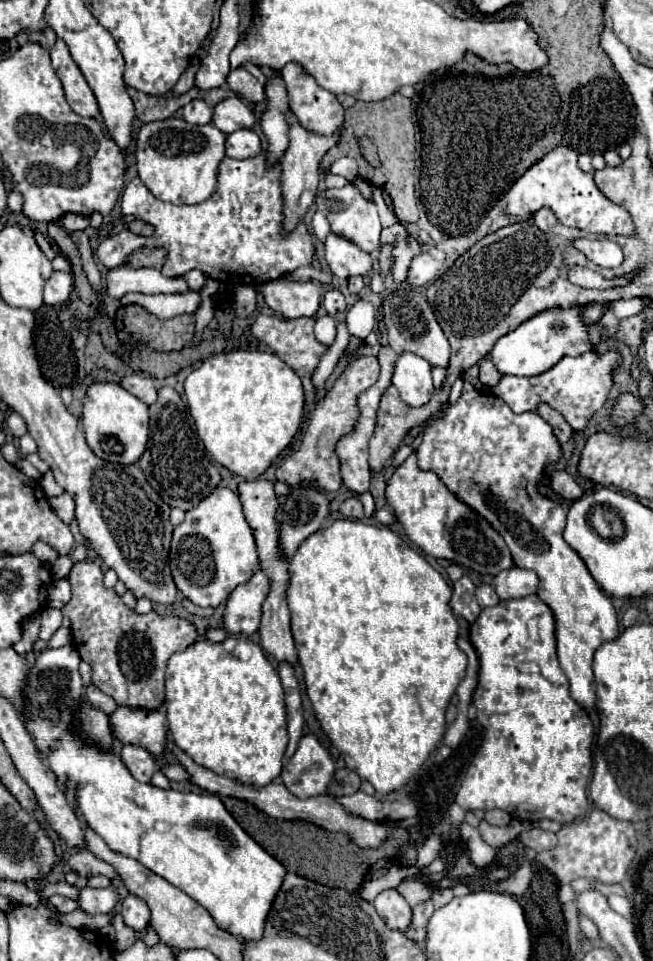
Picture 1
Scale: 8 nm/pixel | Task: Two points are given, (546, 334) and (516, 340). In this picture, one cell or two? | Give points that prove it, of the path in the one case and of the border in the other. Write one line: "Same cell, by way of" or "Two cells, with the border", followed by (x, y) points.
Same cell, by way of (531, 337)

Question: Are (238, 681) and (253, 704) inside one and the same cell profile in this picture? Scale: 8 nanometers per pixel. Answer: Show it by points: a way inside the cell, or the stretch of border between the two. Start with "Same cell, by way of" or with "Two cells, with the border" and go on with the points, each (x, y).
Same cell, by way of (244, 684)

